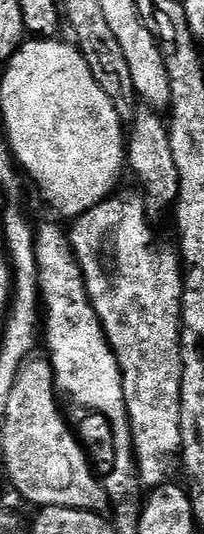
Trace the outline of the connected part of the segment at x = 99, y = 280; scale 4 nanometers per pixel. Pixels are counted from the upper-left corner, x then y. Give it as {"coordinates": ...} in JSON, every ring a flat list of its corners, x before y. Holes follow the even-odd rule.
{"coordinates":[[137,191,126,192,123,196,119,194,111,195,109,198,97,204,92,210,88,210,84,215,77,217,69,229,70,244,74,248,76,258,82,267,82,273,86,279,86,289,90,295,92,306,102,323,102,329,106,332,106,337,110,343,110,348,116,354,118,365,122,371,122,385,124,386,124,398,128,406,130,415,130,432,134,436,134,459,138,462,138,478,143,485,147,484,147,489,153,490,159,484,167,483,170,467,179,455,182,446,182,289,184,287,184,269,180,263,180,256,173,247,165,248,162,244,154,244,154,236,150,233,151,217,146,214,146,206,143,197],[106,247,110,247,110,252,114,255,114,269,106,273,106,264,102,261,102,255,106,252]]}

